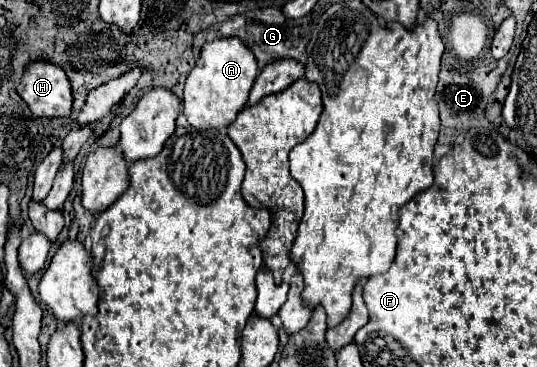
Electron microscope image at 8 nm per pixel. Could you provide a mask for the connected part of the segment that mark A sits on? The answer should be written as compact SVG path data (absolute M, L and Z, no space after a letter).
M225 37L205 43L201 55L187 75L183 93L183 115L195 127L227 127L235 121L237 113L247 105L249 91L255 83L259 69L253 53L239 41L239 37Z

